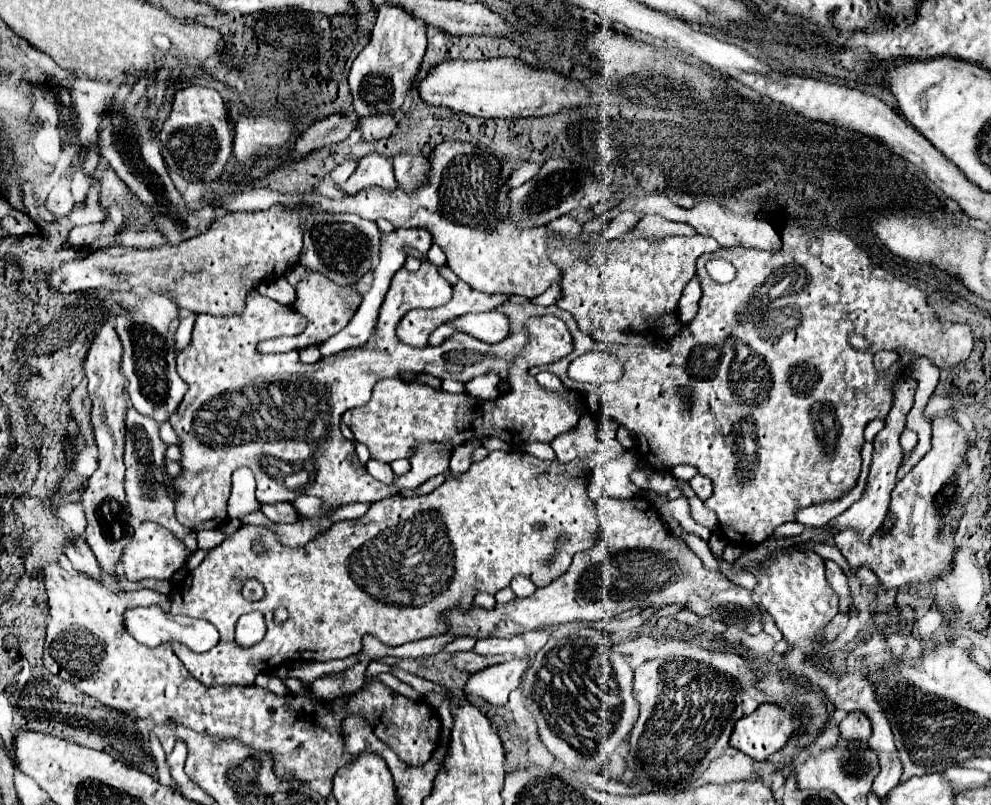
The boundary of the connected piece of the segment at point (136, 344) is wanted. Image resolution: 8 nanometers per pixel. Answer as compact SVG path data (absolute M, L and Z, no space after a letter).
M147 292L143 304L135 310L129 310L127 316L117 316L115 330L123 342L123 376L127 380L127 398L133 402L133 408L143 416L153 418L157 424L169 420L169 416L181 404L187 384L179 380L175 368L175 340L167 334L167 326L177 318L179 308L165 296Z

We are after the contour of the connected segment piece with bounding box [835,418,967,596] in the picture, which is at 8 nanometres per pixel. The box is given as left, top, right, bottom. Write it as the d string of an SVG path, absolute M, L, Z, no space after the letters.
M935 418L931 434L931 450L919 460L913 470L903 476L891 492L889 518L895 518L893 528L887 534L875 532L871 542L859 544L855 532L841 532L835 536L835 546L847 558L851 568L869 566L879 576L879 584L885 588L909 586L915 596L929 596L931 582L939 578L941 572L949 572L955 544L955 530L947 532L939 540L943 526L961 520L961 504L957 504L959 494L967 486L967 466L963 464L965 454L965 428L953 418Z

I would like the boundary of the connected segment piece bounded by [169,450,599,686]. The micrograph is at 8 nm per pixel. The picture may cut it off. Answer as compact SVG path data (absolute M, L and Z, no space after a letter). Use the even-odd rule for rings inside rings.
M491 452L485 460L481 462L475 462L471 464L469 472L465 474L459 474L459 476L453 476L451 480L447 480L445 484L441 484L439 488L435 488L431 494L425 494L425 496L415 496L415 498L403 498L403 496L389 496L389 498L383 498L381 502L375 502L371 504L371 508L367 510L365 516L361 516L359 520L351 520L351 522L337 522L333 524L331 530L319 534L315 540L311 540L307 546L303 548L289 548L289 546L281 546L275 538L275 534L267 528L261 528L261 526L241 526L233 536L229 536L223 544L219 544L217 548L209 550L207 558L201 562L199 568L195 568L193 572L189 572L189 576L185 576L185 580L181 580L179 584L173 586L171 590L171 614L183 614L183 616L191 616L191 618L203 618L207 622L211 622L219 634L221 634L221 640L219 644L211 650L211 652L205 652L205 654L197 654L197 652L191 652L187 646L183 644L173 644L173 652L181 658L181 662L185 664L185 668L191 672L193 678L197 678L201 684L205 686L225 686L225 684L253 684L255 676L263 670L273 670L273 668L279 668L281 664L285 664L283 660L291 660L291 662L313 662L313 660L337 660L337 658L349 658L353 654L357 654L361 650L361 638L365 634L373 634L377 636L383 644L387 646L401 646L405 642L413 642L413 640L423 640L423 638L431 638L431 636L441 636L449 630L449 624L441 620L441 610L451 610L451 608L461 608L461 610L469 610L473 606L473 598L475 594L479 592L487 592L487 594L495 594L499 592L501 588L509 586L511 580L519 574L527 576L537 588L543 588L547 584L551 584L555 578L563 576L571 564L571 558L577 554L577 552L583 552L587 548L591 548L593 544L593 538L597 534L597 528L599 528L599 522L597 522L597 516L595 516L595 504L587 498L587 484L589 484L589 478L587 478L587 470L583 468L583 464L561 464L561 462L543 462L543 460L537 460L535 456L531 454L513 454L513 452ZM541 522L543 524L543 530L533 530L533 524ZM561 536L567 536L569 540L559 544L559 538ZM259 540L265 548L265 552L257 554L253 552L253 542ZM247 578L255 578L259 580L263 586L265 586L265 598L259 600L259 602L247 602L247 600L241 600L241 582L247 580ZM277 606L285 606L287 612L289 612L289 618L287 622L283 624L275 624L273 622L273 610ZM251 610L259 610L263 616L265 616L265 622L267 622L267 634L265 638L255 644L255 646L249 646L249 648L241 648L239 644L235 644L235 622L241 614L247 614Z

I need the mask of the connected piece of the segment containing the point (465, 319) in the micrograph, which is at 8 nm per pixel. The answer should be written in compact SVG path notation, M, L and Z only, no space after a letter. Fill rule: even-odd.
M491 310L480 314L465 314L457 316L448 322L459 332L465 332L473 338L479 338L483 342L501 342L507 336L507 316ZM461 322L461 326L459 326Z

